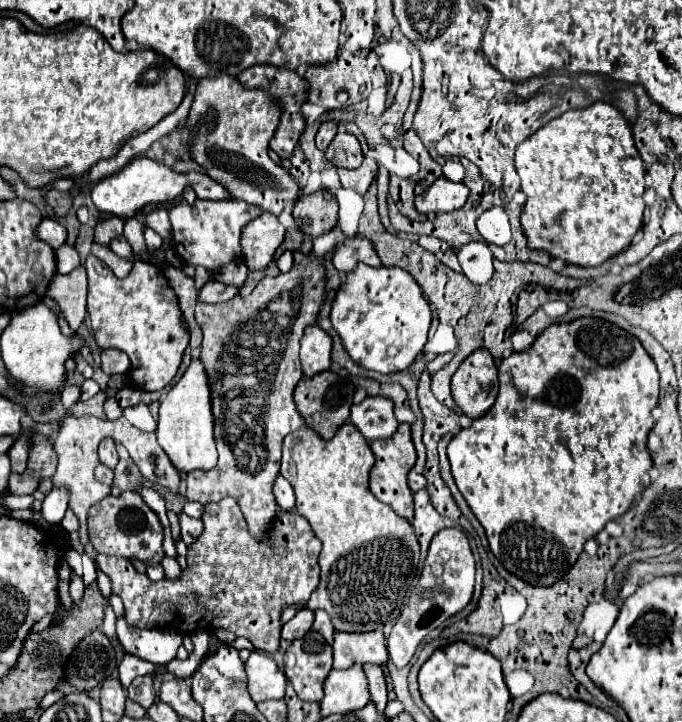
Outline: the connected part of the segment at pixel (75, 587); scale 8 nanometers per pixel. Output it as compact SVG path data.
M71 572L71 582L69 582L69 594L71 594L73 602L81 600L81 596L83 596L83 590L85 590L85 584L83 584L83 580L81 580L81 578L77 576L77 574L73 574L73 572Z

